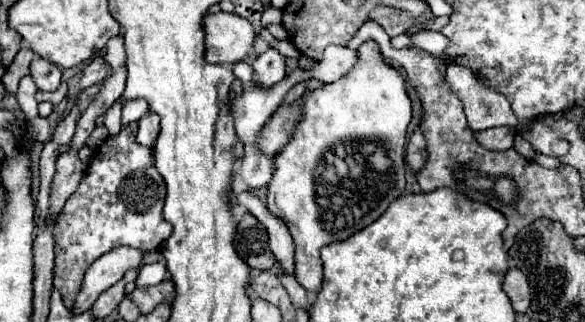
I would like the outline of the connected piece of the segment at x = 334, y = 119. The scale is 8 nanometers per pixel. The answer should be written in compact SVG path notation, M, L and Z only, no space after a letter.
M369 40L365 44L361 44L357 48L359 52L359 64L355 64L355 68L351 68L351 72L347 72L347 76L341 76L339 80L331 82L331 84L325 84L321 88L315 88L311 90L307 96L305 96L305 102L303 102L303 116L299 120L299 124L295 126L295 132L291 136L291 140L287 142L287 146L283 146L283 152L279 152L273 162L275 162L275 168L273 168L273 178L269 180L267 184L267 206L269 210L279 216L287 228L289 228L289 234L295 242L295 278L297 282L311 294L317 294L319 292L319 286L321 286L321 280L323 280L323 268L321 268L321 258L319 258L319 250L335 240L347 240L349 236L353 236L355 232L363 230L365 226L369 226L371 222L375 222L385 210L387 206L401 196L401 192L405 190L405 142L407 142L407 128L409 128L409 122L411 122L411 98L407 94L407 86L405 86L405 78L401 76L401 72L393 66L389 66L385 62L385 58L381 56L381 50L379 50L379 44Z

